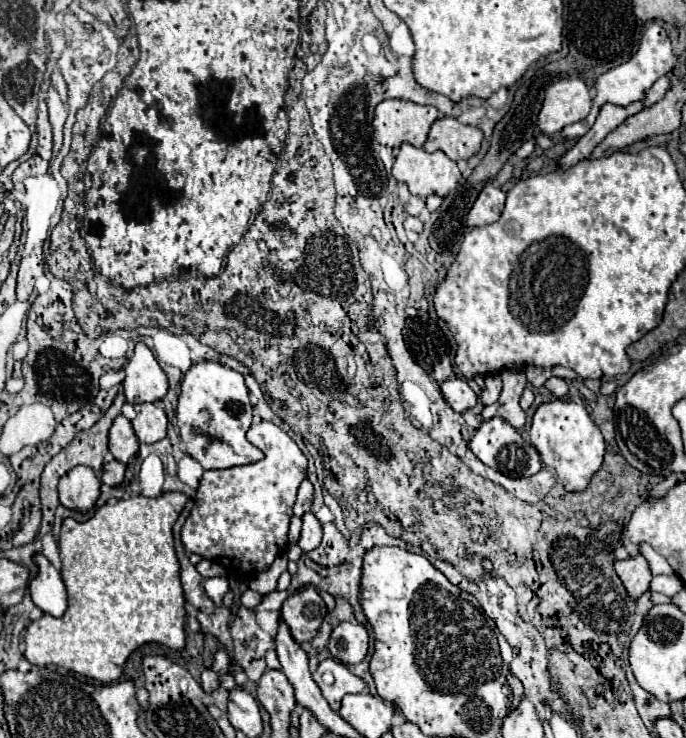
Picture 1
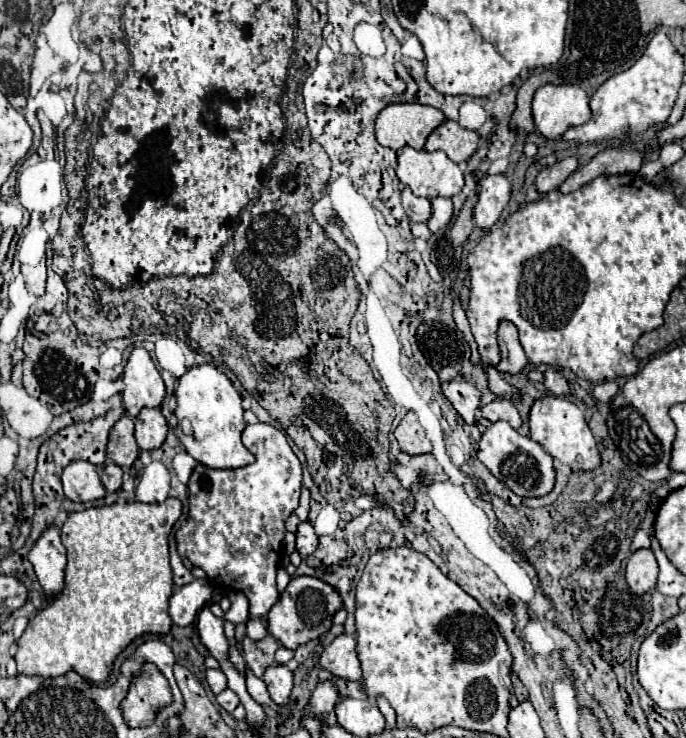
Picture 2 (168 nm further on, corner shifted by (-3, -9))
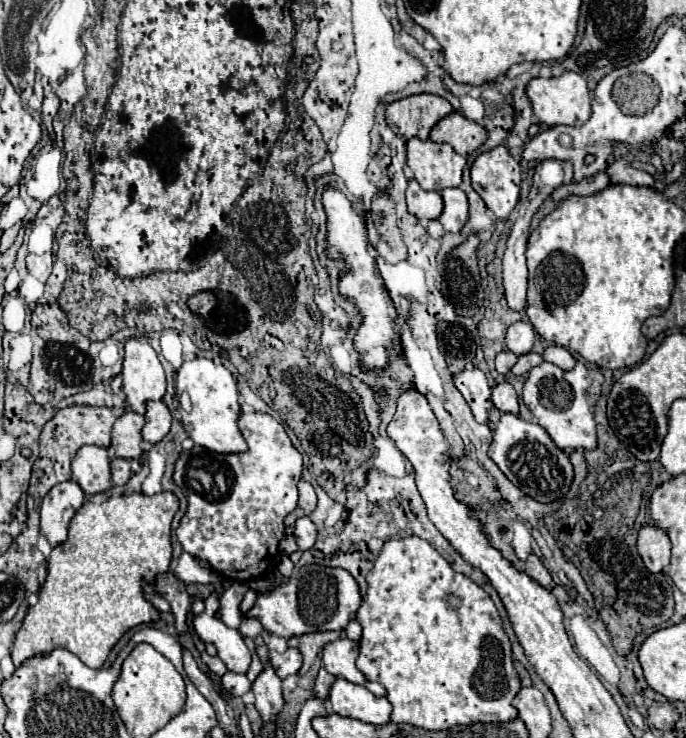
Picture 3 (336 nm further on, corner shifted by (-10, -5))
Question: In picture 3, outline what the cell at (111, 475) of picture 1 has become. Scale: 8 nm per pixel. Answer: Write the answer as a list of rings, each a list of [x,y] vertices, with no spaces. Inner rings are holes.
[[[114,458],[114,460],[110,462],[110,466],[112,466],[112,482],[114,482],[114,484],[122,486],[122,484],[126,484],[126,482],[130,480],[132,472],[130,472],[130,462],[128,462],[128,460],[124,460],[124,458]]]

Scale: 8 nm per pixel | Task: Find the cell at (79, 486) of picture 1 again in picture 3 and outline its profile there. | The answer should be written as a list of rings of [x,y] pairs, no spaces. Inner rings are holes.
[[[82,446],[72,460],[72,480],[84,494],[98,494],[112,488],[110,458],[100,446]]]

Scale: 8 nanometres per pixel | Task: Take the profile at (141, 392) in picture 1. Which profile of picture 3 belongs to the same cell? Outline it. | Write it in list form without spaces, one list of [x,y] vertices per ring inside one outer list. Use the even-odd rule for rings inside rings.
[[[132,338],[126,342],[126,356],[122,368],[122,390],[128,406],[144,414],[148,400],[162,400],[166,394],[166,374],[158,360],[158,354],[144,338]]]

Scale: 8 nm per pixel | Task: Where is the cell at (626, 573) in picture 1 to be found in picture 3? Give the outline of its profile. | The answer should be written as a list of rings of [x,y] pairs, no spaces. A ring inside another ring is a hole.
[[[648,524],[638,534],[638,554],[648,572],[662,572],[670,564],[670,540],[664,530]]]

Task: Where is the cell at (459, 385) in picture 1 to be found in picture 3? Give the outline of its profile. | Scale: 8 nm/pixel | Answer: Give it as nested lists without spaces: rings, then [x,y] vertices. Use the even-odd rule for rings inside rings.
[[[468,366],[466,370],[462,370],[460,374],[454,376],[454,386],[460,390],[464,400],[468,402],[476,422],[480,422],[480,424],[488,422],[488,412],[492,408],[492,400],[490,400],[490,386],[488,386],[484,372],[480,368]]]

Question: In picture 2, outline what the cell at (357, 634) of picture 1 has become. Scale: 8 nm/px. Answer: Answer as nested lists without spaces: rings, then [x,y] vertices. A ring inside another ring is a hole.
[[[349,634],[337,636],[321,654],[319,662],[325,670],[329,670],[333,676],[339,676],[343,680],[361,680],[361,668],[359,658],[355,650],[357,642]]]

